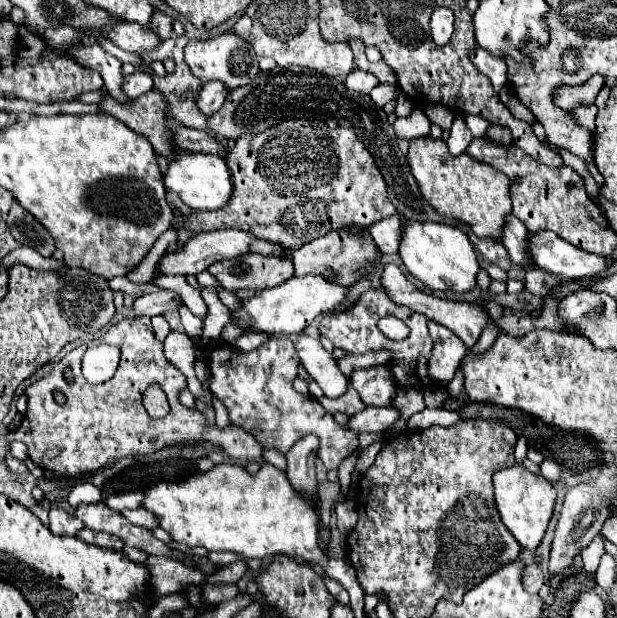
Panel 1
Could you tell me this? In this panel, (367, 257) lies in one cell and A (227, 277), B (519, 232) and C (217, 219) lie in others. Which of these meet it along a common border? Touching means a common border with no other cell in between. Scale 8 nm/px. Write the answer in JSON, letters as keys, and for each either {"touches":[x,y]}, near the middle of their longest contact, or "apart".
{"A":{"touches":[293,267]},"B":"apart","C":{"touches":[330,231]}}

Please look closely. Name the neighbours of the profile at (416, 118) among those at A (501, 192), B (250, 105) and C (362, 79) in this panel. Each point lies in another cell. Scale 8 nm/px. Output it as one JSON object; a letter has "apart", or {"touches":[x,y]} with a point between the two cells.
{"A":{"touches":[419,137]},"B":{"touches":[394,132]},"C":"apart"}

